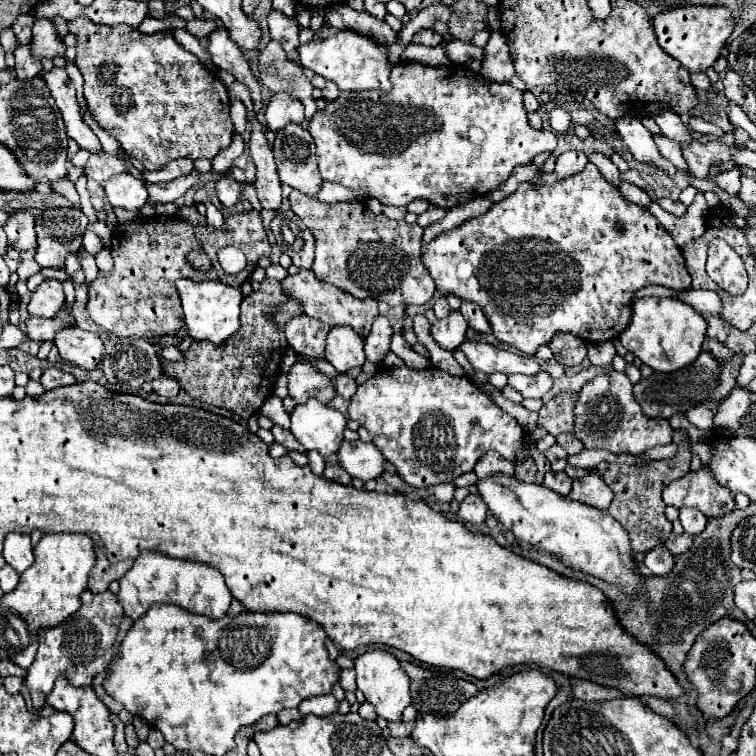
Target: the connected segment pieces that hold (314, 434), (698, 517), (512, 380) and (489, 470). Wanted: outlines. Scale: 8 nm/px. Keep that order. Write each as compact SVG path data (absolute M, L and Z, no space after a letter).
M307 400L295 406L291 412L291 434L305 446L305 450L317 450L321 456L337 452L343 440L343 428L347 418L319 400Z
M681 508L679 510L679 522L683 524L683 528L685 528L687 534L695 536L695 534L699 534L705 528L707 518L697 508Z
M539 372L537 376L513 374L509 376L509 386L513 386L523 398L543 398L553 388L553 378L547 372Z
M487 452L475 464L477 478L485 478L485 476L491 476L491 474L497 474L497 472L513 476L513 464L509 464L509 460L505 460L503 456L497 456L497 452Z

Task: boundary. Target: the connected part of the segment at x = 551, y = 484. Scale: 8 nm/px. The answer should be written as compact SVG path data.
M549 470L547 474L545 474L545 480L543 480L543 484L547 486L547 488L551 488L553 492L557 492L557 494L561 494L561 496L567 496L569 492L571 492L571 478L565 474L565 472L553 472L553 470Z

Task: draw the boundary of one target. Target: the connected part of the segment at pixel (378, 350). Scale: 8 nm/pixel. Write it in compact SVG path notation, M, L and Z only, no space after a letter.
M379 316L373 322L373 328L369 332L369 336L365 338L365 356L369 362L379 364L383 362L383 358L389 354L389 344L391 344L391 324L387 318Z

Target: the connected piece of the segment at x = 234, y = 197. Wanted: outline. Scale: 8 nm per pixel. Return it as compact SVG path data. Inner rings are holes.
M223 176L221 180L217 180L215 190L217 190L219 202L223 206L227 206L227 208L233 208L239 202L239 198L241 198L241 186L231 176Z

